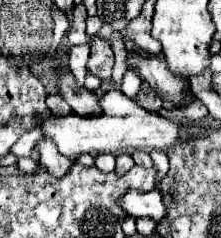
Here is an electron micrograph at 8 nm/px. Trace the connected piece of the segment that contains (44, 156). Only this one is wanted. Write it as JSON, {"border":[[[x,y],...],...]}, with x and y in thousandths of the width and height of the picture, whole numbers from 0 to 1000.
{"border":[[[186,576],[158,609],[158,634],[176,643],[176,685],[204,693],[222,710],[222,727],[240,727],[249,744],[276,744],[312,718],[321,676],[267,643],[258,609],[222,576]]]}

